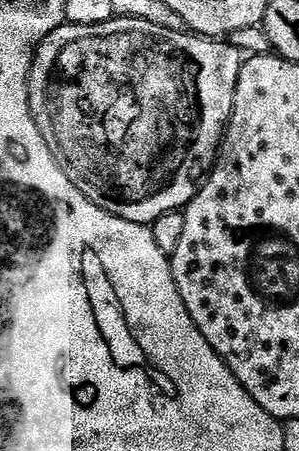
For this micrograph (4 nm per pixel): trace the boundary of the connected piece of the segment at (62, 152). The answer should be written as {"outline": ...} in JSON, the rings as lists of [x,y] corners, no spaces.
{"outline":[[[116,16],[105,24],[92,26],[64,24],[58,26],[41,43],[35,52],[35,61],[31,63],[31,83],[29,84],[31,115],[41,136],[45,136],[45,144],[49,144],[49,152],[53,152],[53,160],[90,202],[121,220],[150,226],[161,216],[174,210],[182,211],[188,206],[194,200],[201,183],[211,173],[219,156],[227,124],[231,120],[235,89],[244,61],[243,51],[231,45],[230,41],[205,38],[194,32],[161,28],[157,24],[149,24],[149,20]]]}

